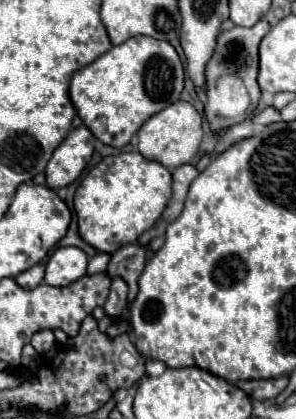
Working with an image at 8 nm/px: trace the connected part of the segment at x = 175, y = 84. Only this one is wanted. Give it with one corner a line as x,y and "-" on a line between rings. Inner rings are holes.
138,35
76,71
70,81
70,99
96,139
124,147
146,119
180,99
182,87
184,69
176,49
168,41

